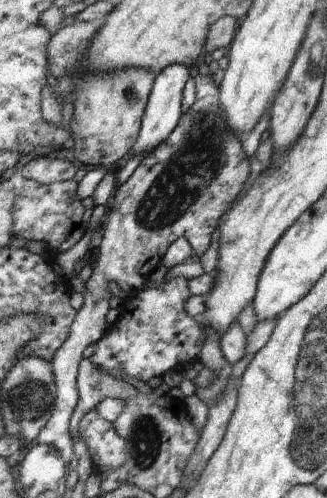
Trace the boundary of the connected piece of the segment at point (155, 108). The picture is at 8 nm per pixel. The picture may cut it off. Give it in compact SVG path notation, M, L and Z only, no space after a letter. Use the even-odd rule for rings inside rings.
M172 64L155 76L153 88L141 121L141 130L136 142L132 146L132 155L146 154L154 151L163 144L168 136L176 129L180 118L183 116L182 99L185 84L191 76L190 68L185 65Z

